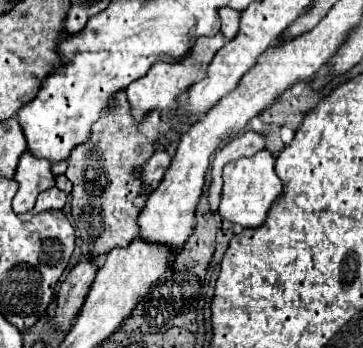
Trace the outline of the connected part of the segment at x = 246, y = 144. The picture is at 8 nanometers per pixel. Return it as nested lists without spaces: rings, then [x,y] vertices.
[[[245,131],[241,135],[237,135],[235,139],[231,139],[221,151],[217,151],[215,161],[213,161],[213,171],[211,171],[211,191],[209,191],[209,203],[211,203],[211,211],[217,211],[219,207],[219,197],[221,197],[221,169],[225,163],[239,159],[239,157],[249,157],[257,151],[261,151],[265,147],[267,137],[263,133],[257,131]]]

